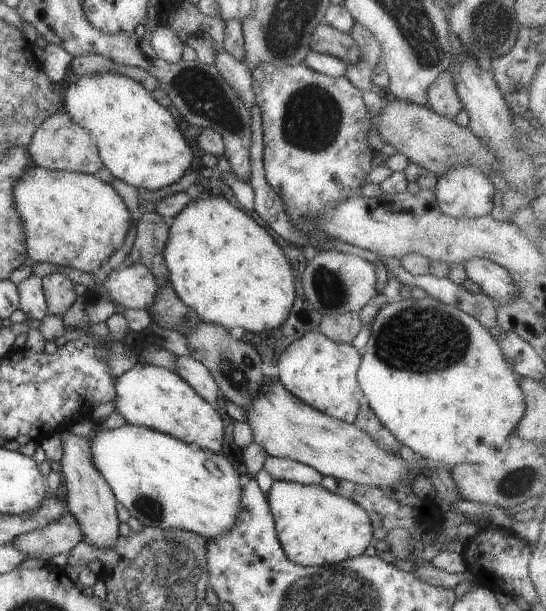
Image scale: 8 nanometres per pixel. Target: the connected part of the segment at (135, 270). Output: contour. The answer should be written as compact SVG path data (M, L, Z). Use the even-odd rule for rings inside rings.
M132 263L106 276L103 286L124 308L148 308L154 302L157 282L143 264Z

